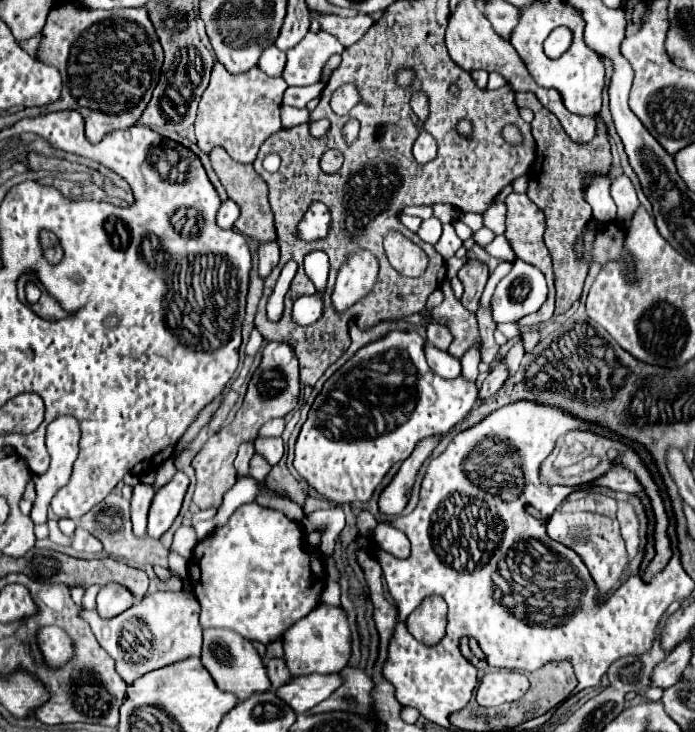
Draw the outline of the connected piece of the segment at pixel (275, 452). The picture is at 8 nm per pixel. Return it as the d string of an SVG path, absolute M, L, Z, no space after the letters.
M257 438L255 440L255 452L261 454L271 466L275 466L283 456L285 446L283 446L281 438Z

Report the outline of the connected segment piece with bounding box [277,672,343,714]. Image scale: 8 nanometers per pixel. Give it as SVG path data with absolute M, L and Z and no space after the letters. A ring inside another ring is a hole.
M339 672L335 674L307 674L297 676L289 684L277 688L279 698L283 698L297 714L309 712L315 704L329 698L331 692L335 692L343 682L343 676Z

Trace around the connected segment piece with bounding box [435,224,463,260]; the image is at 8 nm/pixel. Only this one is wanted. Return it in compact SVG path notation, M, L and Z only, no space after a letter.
M443 224L443 236L441 236L441 240L435 244L435 250L439 252L439 254L443 254L443 258L445 260L449 260L459 248L461 248L461 238L455 234L455 230L453 230L453 226L451 224Z

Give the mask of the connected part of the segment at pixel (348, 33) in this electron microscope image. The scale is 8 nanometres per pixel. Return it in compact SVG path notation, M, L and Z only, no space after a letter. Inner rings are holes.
M311 12L311 16L321 22L321 28L325 32L339 38L339 42L345 48L359 42L373 24L373 20L369 16L363 16L363 14L357 14L355 18L339 18L339 16L333 16L333 14L315 14L315 12Z

